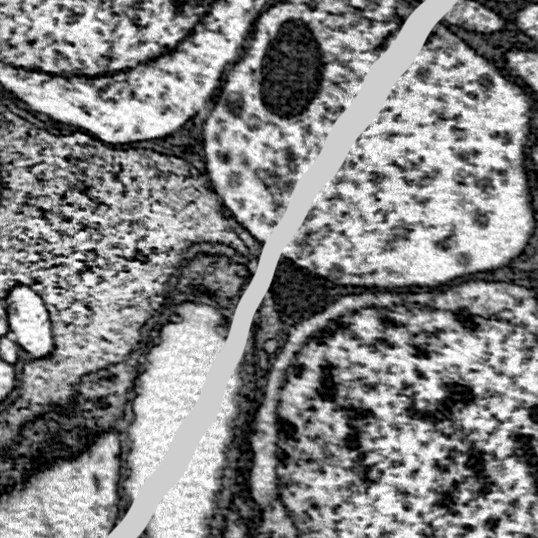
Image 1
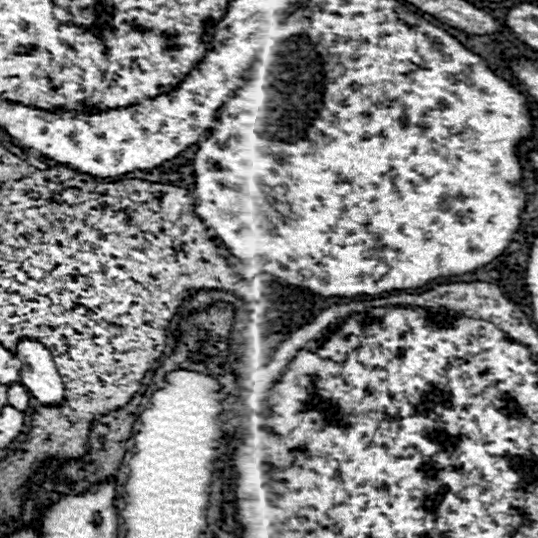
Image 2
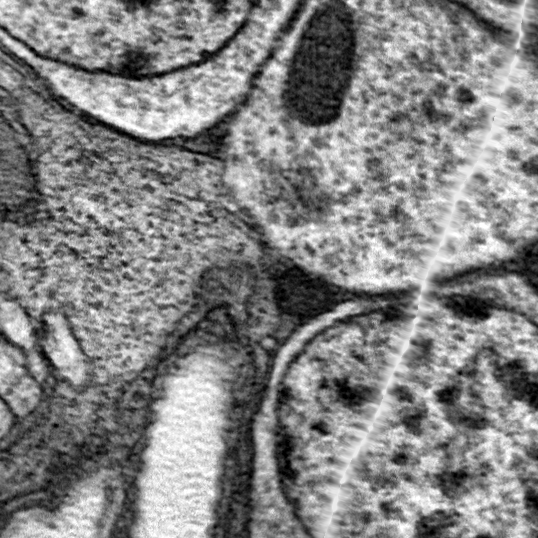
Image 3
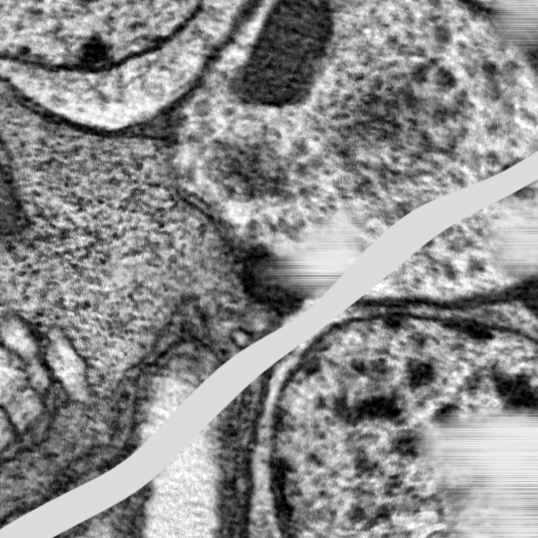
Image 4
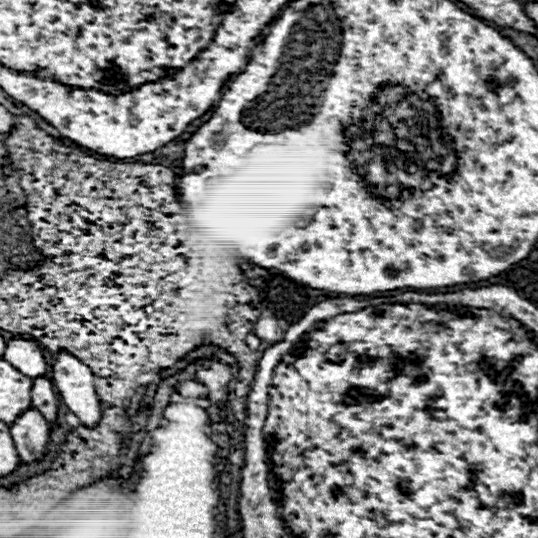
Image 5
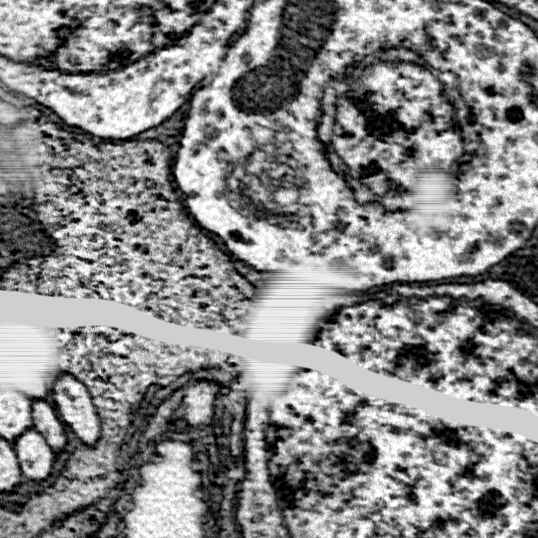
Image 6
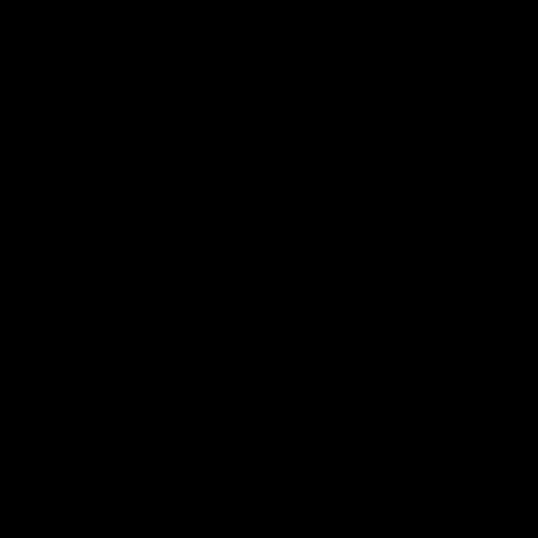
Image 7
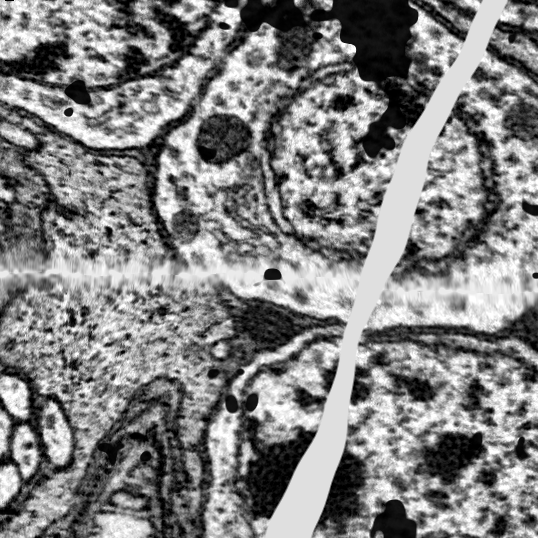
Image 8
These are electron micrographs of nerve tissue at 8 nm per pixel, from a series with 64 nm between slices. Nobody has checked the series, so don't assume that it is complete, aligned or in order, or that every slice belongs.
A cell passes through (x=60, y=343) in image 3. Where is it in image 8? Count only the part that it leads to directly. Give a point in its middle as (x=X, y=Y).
(x=59, y=444)

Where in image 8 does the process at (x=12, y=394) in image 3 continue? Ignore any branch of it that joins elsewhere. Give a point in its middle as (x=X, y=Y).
(x=3, y=482)

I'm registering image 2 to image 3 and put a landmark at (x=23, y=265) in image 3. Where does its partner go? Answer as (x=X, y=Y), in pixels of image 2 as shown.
(x=1, y=314)

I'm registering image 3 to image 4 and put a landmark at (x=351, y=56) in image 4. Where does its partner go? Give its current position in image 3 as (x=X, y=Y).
(x=372, y=69)

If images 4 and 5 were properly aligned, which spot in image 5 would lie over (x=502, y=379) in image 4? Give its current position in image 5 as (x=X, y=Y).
(x=491, y=366)

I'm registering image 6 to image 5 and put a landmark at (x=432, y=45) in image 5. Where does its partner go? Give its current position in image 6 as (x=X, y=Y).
(x=434, y=29)

